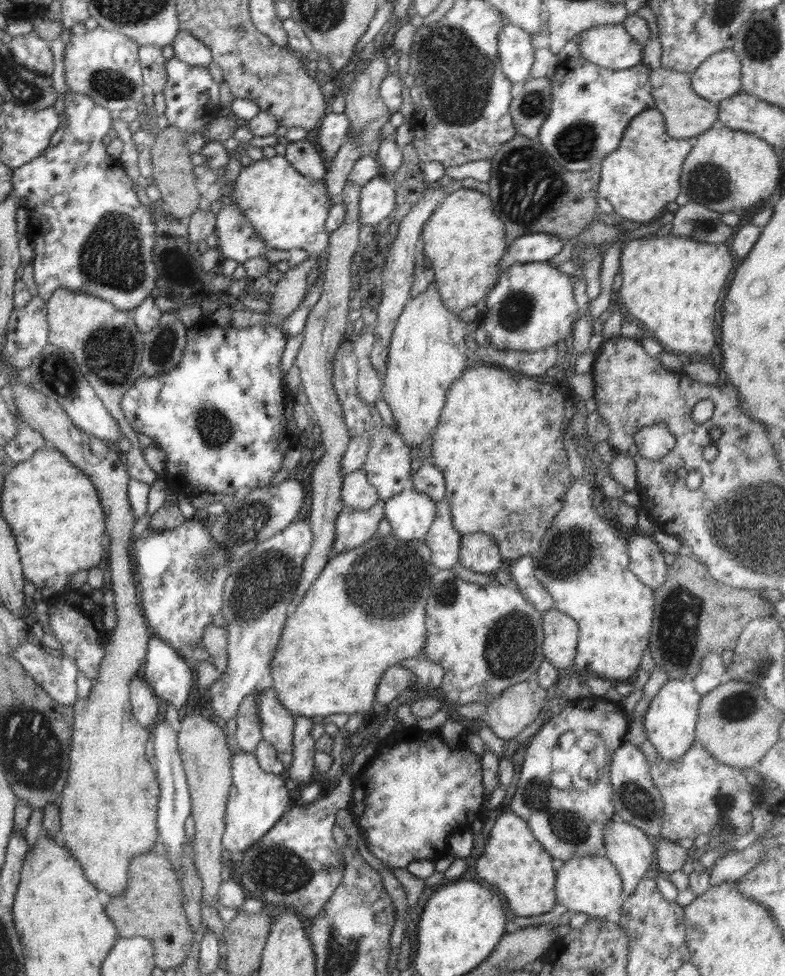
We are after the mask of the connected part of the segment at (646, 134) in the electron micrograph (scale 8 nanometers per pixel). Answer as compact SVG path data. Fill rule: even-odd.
M657 109L646 110L640 112L638 116L634 116L634 119L625 128L618 148L602 160L599 169L598 194L612 204L614 218L623 224L634 226L660 218L666 211L666 204L676 201L676 197L682 192L680 174L692 145L693 140L690 138L676 139L666 132L664 116Z

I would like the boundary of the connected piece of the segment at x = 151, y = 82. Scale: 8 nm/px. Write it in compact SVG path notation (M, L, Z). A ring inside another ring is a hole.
M139 46L139 48L138 57L140 57L144 83L154 94L163 93L168 73L166 73L167 60L162 56L162 50L154 46Z

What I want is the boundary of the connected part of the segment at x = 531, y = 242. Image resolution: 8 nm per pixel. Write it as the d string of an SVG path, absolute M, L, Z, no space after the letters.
M527 234L511 240L507 253L516 263L549 261L562 250L564 241L553 234Z

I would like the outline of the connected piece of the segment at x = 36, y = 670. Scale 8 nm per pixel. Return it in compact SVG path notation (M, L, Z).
M29 641L18 645L14 659L53 698L63 705L72 706L79 700L76 693L76 675L79 670L74 660L52 656L44 648Z

